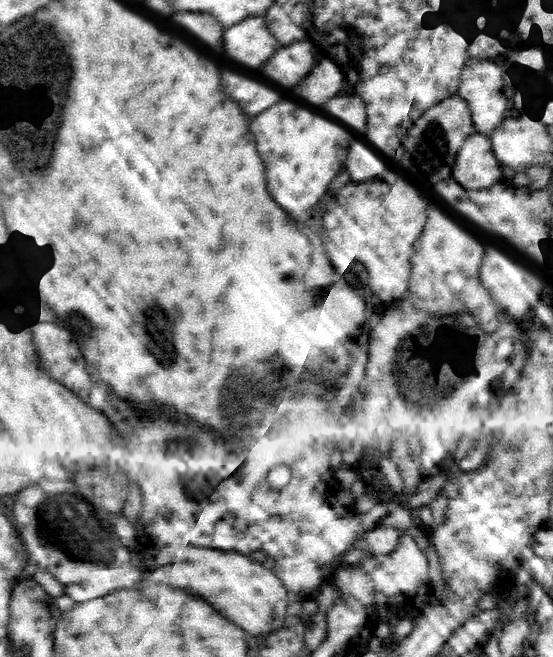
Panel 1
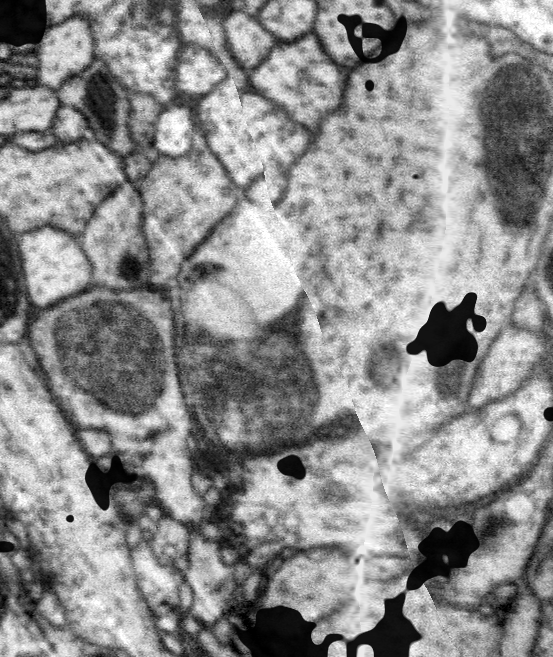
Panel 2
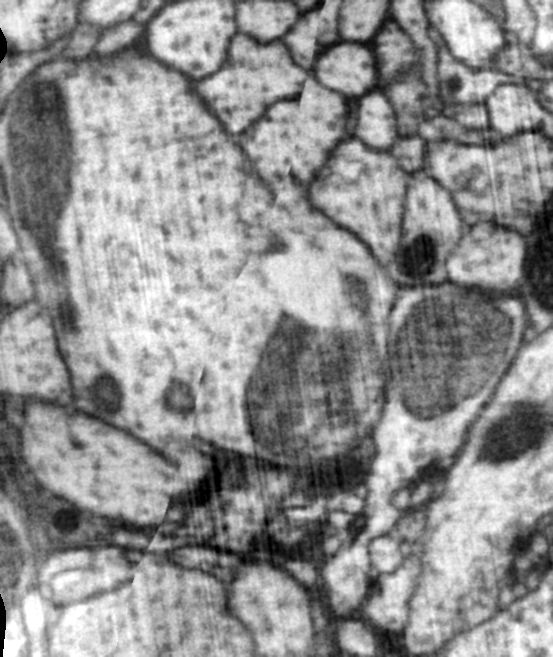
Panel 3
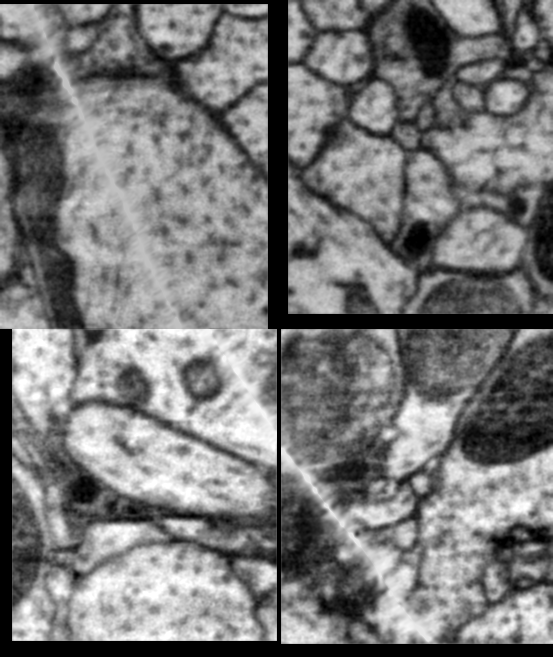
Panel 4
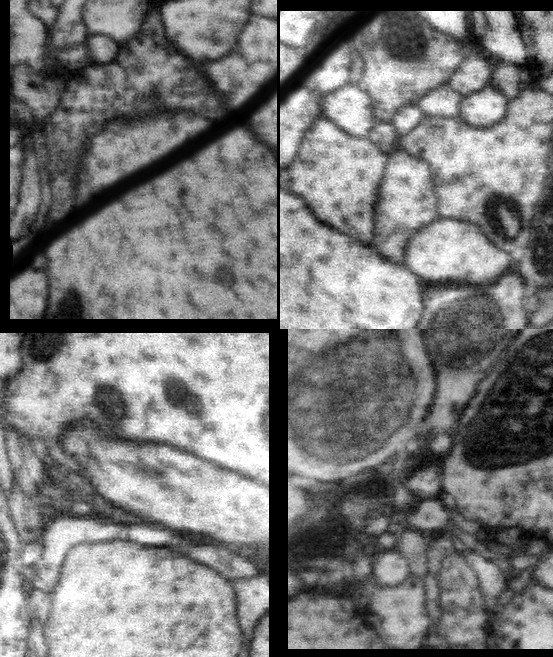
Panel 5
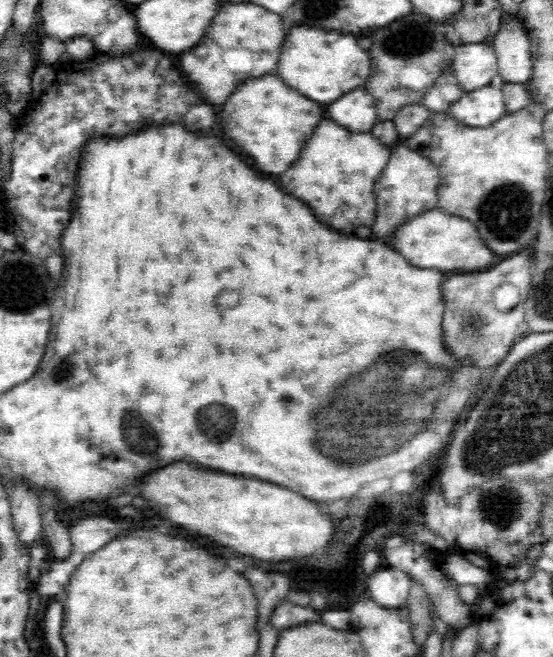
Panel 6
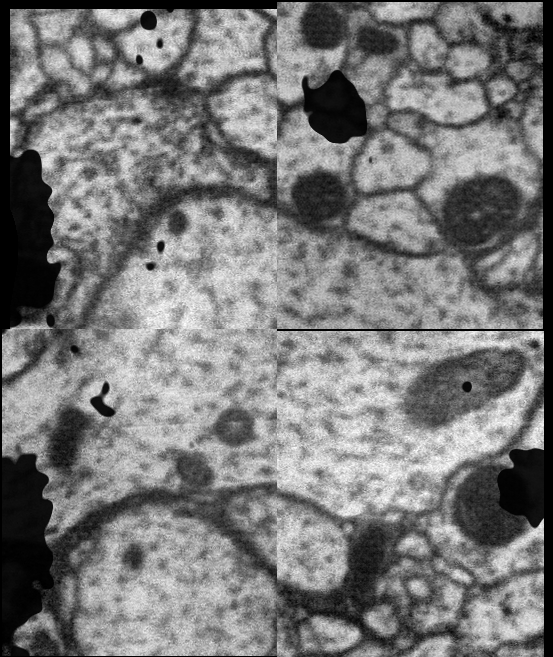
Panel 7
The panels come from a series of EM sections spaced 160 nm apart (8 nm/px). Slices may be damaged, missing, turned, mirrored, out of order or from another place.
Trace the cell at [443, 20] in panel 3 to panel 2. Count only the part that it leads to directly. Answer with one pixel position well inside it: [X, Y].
[63, 52]

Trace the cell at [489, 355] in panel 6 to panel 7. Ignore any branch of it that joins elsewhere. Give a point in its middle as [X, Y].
[507, 265]

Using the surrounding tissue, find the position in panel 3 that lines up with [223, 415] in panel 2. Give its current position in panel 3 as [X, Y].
[328, 421]

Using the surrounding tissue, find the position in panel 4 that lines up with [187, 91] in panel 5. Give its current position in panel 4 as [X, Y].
[153, 81]

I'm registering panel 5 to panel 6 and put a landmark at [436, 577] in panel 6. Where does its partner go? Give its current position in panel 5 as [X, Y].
[444, 564]

